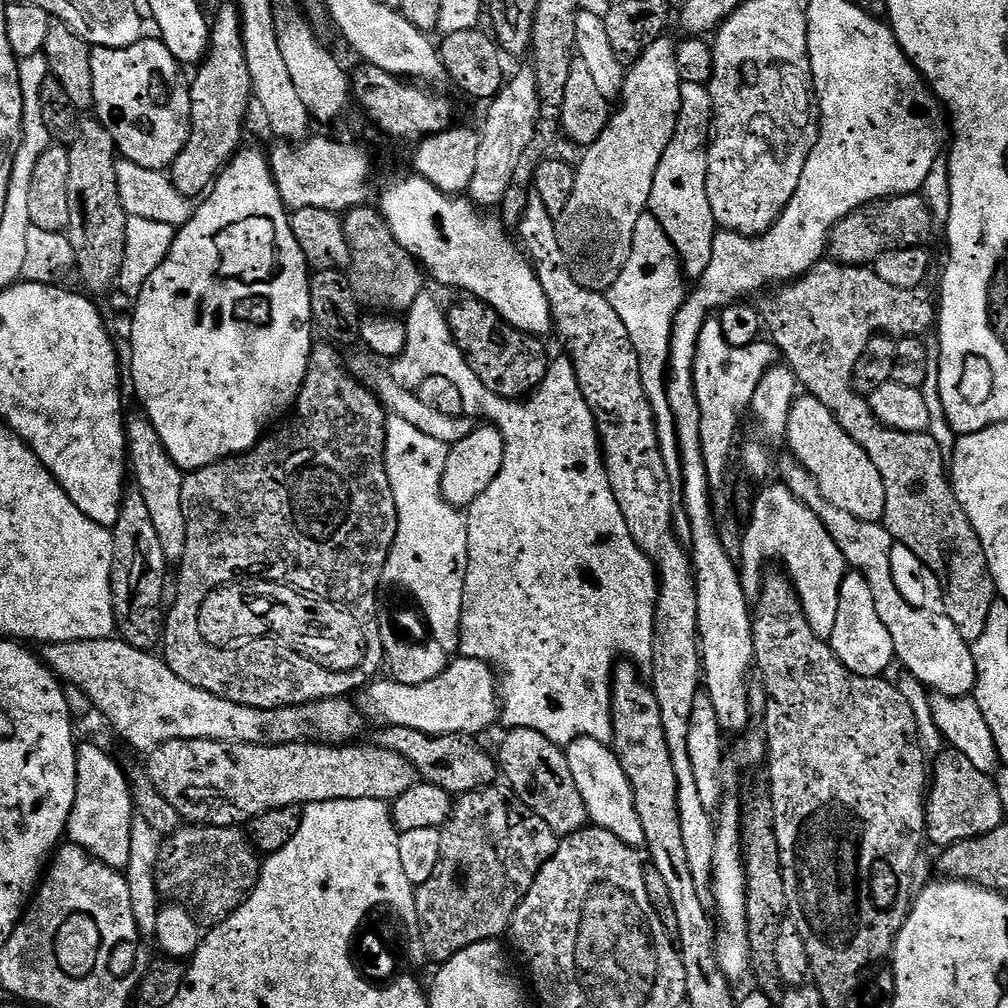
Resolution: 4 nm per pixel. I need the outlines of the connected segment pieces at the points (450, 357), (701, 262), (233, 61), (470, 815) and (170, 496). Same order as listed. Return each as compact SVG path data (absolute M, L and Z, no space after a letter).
M420 295L414 302L414 306L409 308L406 313L408 333L406 334L404 353L397 356L390 364L394 382L412 386L428 376L450 378L450 382L454 382L454 386L458 386L458 391L462 394L464 415L469 418L483 416L484 420L492 425L498 418L498 414L492 410L492 406L506 403L509 397L487 388L478 378L478 374L474 374L474 370L470 370L466 358L460 353L459 346L452 338L452 331L448 325L445 309L443 307L440 309L439 302L428 295Z
M681 83L680 117L674 130L674 138L666 146L662 154L662 162L658 162L658 170L654 174L654 186L650 186L648 211L658 222L662 222L662 230L666 230L666 238L674 242L674 250L680 255L680 267L685 277L696 282L702 274L706 274L706 266L710 266L710 254L714 254L714 238L718 225L714 218L714 210L710 210L710 198L706 194L706 174L708 173L708 145L712 134L712 99L707 87L703 84Z
M228 2L217 10L216 20L214 16L210 24L208 55L195 72L196 77L191 77L188 90L192 132L188 135L186 146L182 146L182 154L178 154L170 169L174 186L189 198L203 197L240 151L248 103L251 105L254 100L250 66L246 64L246 50L242 42L240 10L235 3Z
M507 786L479 788L473 792L465 792L455 801L454 811L447 824L440 829L442 838L442 854L438 862L438 870L430 878L430 882L419 885L415 889L418 918L421 922L421 936L425 942L427 959L443 962L454 958L462 950L487 940L499 941L500 935L507 933L512 926L512 919L526 894L530 894L530 886L534 886L534 878L538 878L538 870L546 866L546 862L556 852L558 837L518 794Z
M129 415L126 420L126 431L128 463L135 487L140 489L142 499L150 509L150 522L154 522L158 542L162 542L162 554L166 554L169 562L178 562L186 554L186 522L182 502L182 482L185 473L180 471L179 466L170 458L170 454L166 454L166 446L162 446L162 438L158 438L158 430L154 430L147 416Z

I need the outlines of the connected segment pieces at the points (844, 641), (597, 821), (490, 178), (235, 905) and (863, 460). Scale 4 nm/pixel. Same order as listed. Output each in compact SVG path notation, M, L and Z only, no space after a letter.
M849 571L843 580L842 590L839 591L837 621L834 622L834 633L829 644L843 665L860 677L881 677L887 673L885 671L890 664L895 663L896 652L890 630L883 625L882 618L875 609L870 584L858 571Z
M583 736L581 740L567 745L566 755L570 762L570 774L574 774L574 782L578 782L578 794L582 794L582 802L586 802L589 821L595 827L610 830L610 834L622 838L622 842L631 848L639 849L644 844L641 818L638 818L626 770L622 770L615 751L605 741Z
M525 66L516 77L509 79L504 85L504 89L490 101L487 105L488 113L484 116L484 129L479 129L478 135L478 159L477 169L474 170L474 178L470 180L467 195L473 204L480 210L492 210L504 200L506 190L510 190L514 169L518 167L518 158L526 154L526 146L534 138L536 123L540 117L540 103L538 102L538 86L536 85L536 75L531 67Z
M181 826L170 838L161 843L156 885L160 887L161 897L182 904L189 910L195 910L201 917L204 915L209 920L209 925L215 926L224 924L226 918L230 918L230 914L237 912L246 902L246 898L260 881L261 867L261 857L254 851L249 833L243 827Z
M807 394L801 395L792 404L788 435L791 455L799 460L800 465L816 479L822 494L840 510L854 514L854 518L862 518L873 522L883 521L886 510L886 486L882 482L882 474L878 474L878 466L870 462L866 450L838 426L838 418L818 398Z

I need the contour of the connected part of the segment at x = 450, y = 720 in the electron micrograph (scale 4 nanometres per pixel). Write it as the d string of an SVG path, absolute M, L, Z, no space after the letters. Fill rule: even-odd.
M456 658L449 663L447 670L438 674L430 682L422 682L422 686L402 686L397 680L391 678L377 679L368 684L368 708L366 712L380 723L380 726L394 728L409 728L418 730L427 736L470 736L479 737L479 732L484 732L491 726L502 712L502 697L498 691L498 676L492 665L481 660L466 660Z

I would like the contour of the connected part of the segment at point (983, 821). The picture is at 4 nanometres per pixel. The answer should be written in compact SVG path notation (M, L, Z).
M947 749L943 752L945 753L937 760L936 766L933 765L932 783L925 803L925 833L929 843L938 845L938 848L990 833L1006 820L995 779L989 773L978 770L960 751Z

